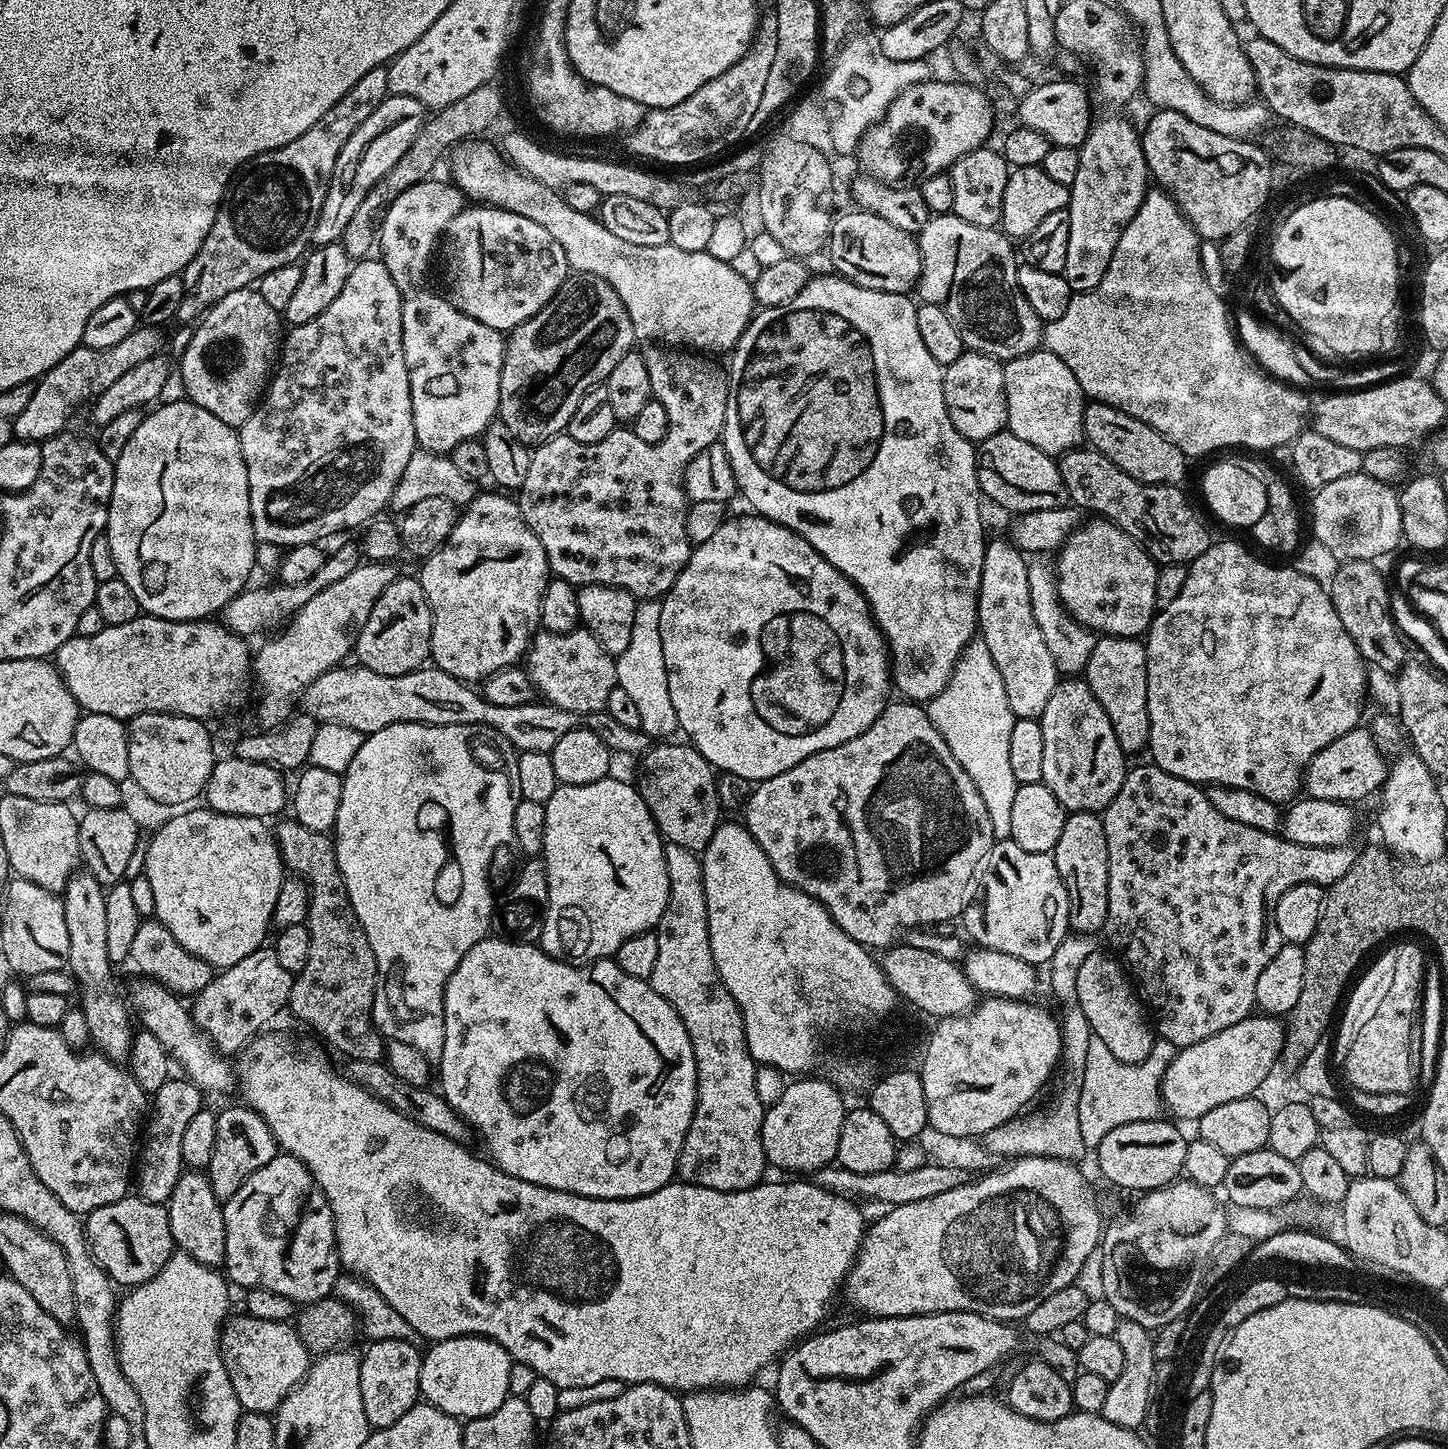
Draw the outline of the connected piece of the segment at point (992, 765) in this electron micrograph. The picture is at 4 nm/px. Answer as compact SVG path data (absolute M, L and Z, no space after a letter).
M973 638L964 647L946 686L934 699L927 701L926 711L934 730L946 738L950 754L958 758L958 766L962 766L962 770L970 774L970 782L978 786L978 794L982 794L982 803L990 814L993 837L1009 839L1014 794L1018 787L1010 767L1010 733L1017 718L1010 710L1002 674L998 674L998 666L994 666L994 658L990 658L984 640Z

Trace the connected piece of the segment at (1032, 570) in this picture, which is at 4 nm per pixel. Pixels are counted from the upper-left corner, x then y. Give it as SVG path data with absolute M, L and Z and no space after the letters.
M1029 559L1028 577L1030 578L1030 610L1034 610L1034 622L1038 622L1038 631L1042 633L1042 639L1050 650L1050 658L1054 658L1057 673L1064 678L1079 677L1090 662L1090 654L1094 654L1097 633L1084 624L1078 623L1064 609L1056 585L1056 570L1051 559Z

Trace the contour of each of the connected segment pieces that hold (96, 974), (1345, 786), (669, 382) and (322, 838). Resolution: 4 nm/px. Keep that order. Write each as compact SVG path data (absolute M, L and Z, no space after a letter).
M77 870L64 887L62 899L66 914L66 930L70 933L70 954L66 965L84 997L78 1000L90 1025L90 1041L106 1058L127 1061L134 1035L134 1016L129 1005L112 993L114 962L106 950L106 888L87 870Z
M1367 727L1350 729L1342 738L1334 738L1330 746L1318 750L1304 772L1302 788L1308 796L1323 800L1357 802L1364 800L1371 792L1379 793L1388 776L1389 761L1380 753L1381 745Z
M648 346L645 348L648 349L643 349L642 355L646 362L646 371L650 373L652 395L658 402L662 402L662 406L666 406L666 414L668 415L666 438L662 438L662 442L651 444L650 442L642 442L642 438L638 438L630 430L624 430L624 432L617 430L606 434L606 438L602 438L602 442L583 444L582 442L574 442L574 438L570 438L566 434L552 436L549 440L535 445L530 458L530 471L526 474L526 482L522 482L522 486L518 490L518 503L526 526L530 526L530 530L538 538L538 542L542 542L542 550L546 550L548 567L553 577L577 586L586 584L614 586L634 594L640 600L660 600L672 589L678 574L682 574L694 547L686 534L686 514L690 501L684 493L684 471L688 463L699 452L706 450L706 446L715 444L721 439L724 431L726 402L728 401L728 374L723 367L719 368L712 361L715 359L704 354L697 354L692 350L681 350L676 346Z
M295 818L287 819L281 819L279 821L281 824L275 825L276 842L280 845L280 857L284 860L285 869L289 873L301 877L308 884L308 919L306 923L310 930L310 958L306 961L304 969L295 973L287 1011L293 1012L302 1023L309 1024L317 1032L315 1035L329 1049L337 1048L344 1058L362 1062L383 1061L386 1041L372 1020L372 1007L376 993L374 950L370 950L366 930L362 930L362 926L358 922L358 914L354 914L352 909L346 882L342 878L338 866L333 837L327 832L310 830L310 826L302 826L302 822L298 822Z

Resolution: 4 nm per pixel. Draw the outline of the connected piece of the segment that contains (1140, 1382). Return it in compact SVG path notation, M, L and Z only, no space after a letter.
M1120 1319L1112 1335L1122 1349L1122 1374L1109 1384L1106 1402L1099 1415L1105 1416L1114 1426L1139 1429L1146 1418L1148 1404L1153 1400L1152 1379L1156 1376L1158 1361L1154 1354L1153 1333L1133 1320Z

